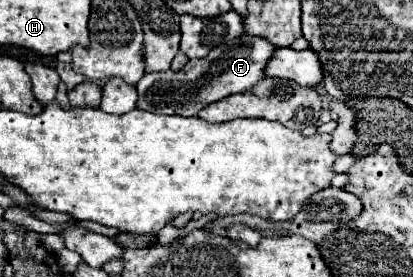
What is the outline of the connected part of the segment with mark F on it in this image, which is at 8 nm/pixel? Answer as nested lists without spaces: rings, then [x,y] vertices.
[[[243,32],[239,38],[211,50],[205,58],[189,60],[179,72],[167,70],[157,74],[145,74],[137,84],[137,108],[157,114],[197,116],[199,110],[207,104],[237,92],[247,92],[257,82],[261,82],[265,78],[265,66],[271,60],[271,54],[275,54],[275,50],[277,48],[271,42],[267,42],[267,38]]]

